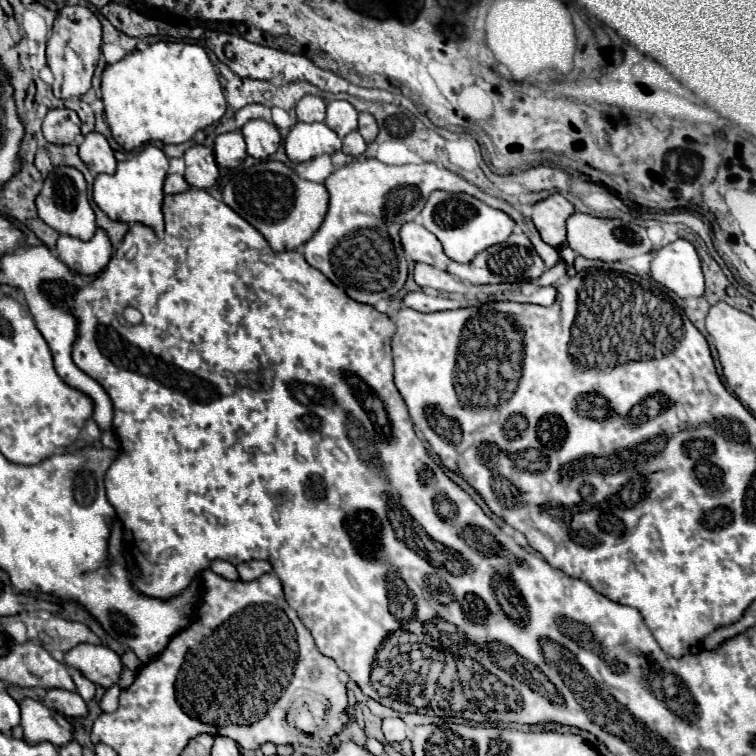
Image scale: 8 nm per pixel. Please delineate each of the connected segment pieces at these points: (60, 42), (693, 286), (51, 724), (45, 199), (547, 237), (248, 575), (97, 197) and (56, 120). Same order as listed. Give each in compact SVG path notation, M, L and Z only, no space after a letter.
M64 6L58 12L50 40L48 40L48 48L46 48L48 66L54 74L52 90L56 96L60 90L60 98L66 100L66 98L74 98L74 96L84 96L90 90L90 80L92 80L94 68L100 58L100 40L102 40L100 20L88 8Z
M676 240L660 250L654 250L650 276L680 298L700 298L704 294L700 258L688 240Z
M32 698L20 702L20 710L26 740L52 740L56 746L72 740L72 726L60 712L50 710Z
M62 166L62 168L56 168L54 172L50 172L40 196L36 198L36 208L38 208L38 216L48 226L52 226L58 234L74 236L80 240L90 240L96 232L94 212L86 198L86 180L76 168Z
M550 194L548 198L532 206L532 222L540 232L540 238L558 248L566 240L564 220L574 212L574 206L562 194Z
M248 560L248 562L238 564L236 568L238 568L238 574L240 574L240 580L244 580L244 582L256 580L262 574L266 574L266 572L272 570L272 566L268 562L264 562L264 560Z
M146 146L136 156L118 162L118 168L114 174L98 174L94 180L94 192L92 198L96 206L106 212L110 220L120 222L140 222L144 226L150 226L156 230L158 236L164 236L164 218L162 218L162 184L168 172L168 158L166 154L156 146Z
M66 108L50 110L42 122L42 132L44 138L52 144L58 146L72 144L74 138L80 134L80 118L74 110L66 110Z

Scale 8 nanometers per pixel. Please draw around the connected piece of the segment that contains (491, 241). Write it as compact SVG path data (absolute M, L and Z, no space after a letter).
M432 192L426 206L422 208L424 228L430 230L444 246L444 254L456 262L470 262L478 252L504 242L512 232L516 222L502 210L490 208L488 204L476 200L468 194L452 192Z

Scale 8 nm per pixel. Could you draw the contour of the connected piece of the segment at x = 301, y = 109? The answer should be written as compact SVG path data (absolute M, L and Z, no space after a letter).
M304 96L296 106L296 116L300 122L324 122L326 102L320 96Z

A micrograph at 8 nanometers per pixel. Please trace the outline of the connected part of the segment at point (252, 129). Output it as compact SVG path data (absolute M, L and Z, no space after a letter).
M250 120L246 122L246 152L256 160L266 160L276 152L280 144L280 132L272 122Z

